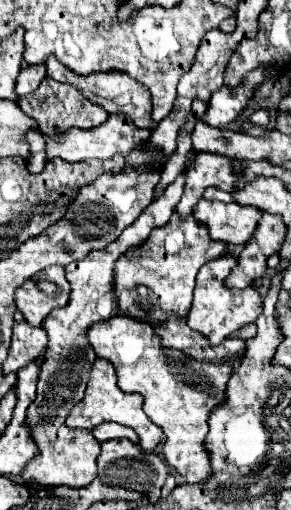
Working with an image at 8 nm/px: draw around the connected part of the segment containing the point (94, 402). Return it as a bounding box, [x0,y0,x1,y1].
[66,358,164,450]

